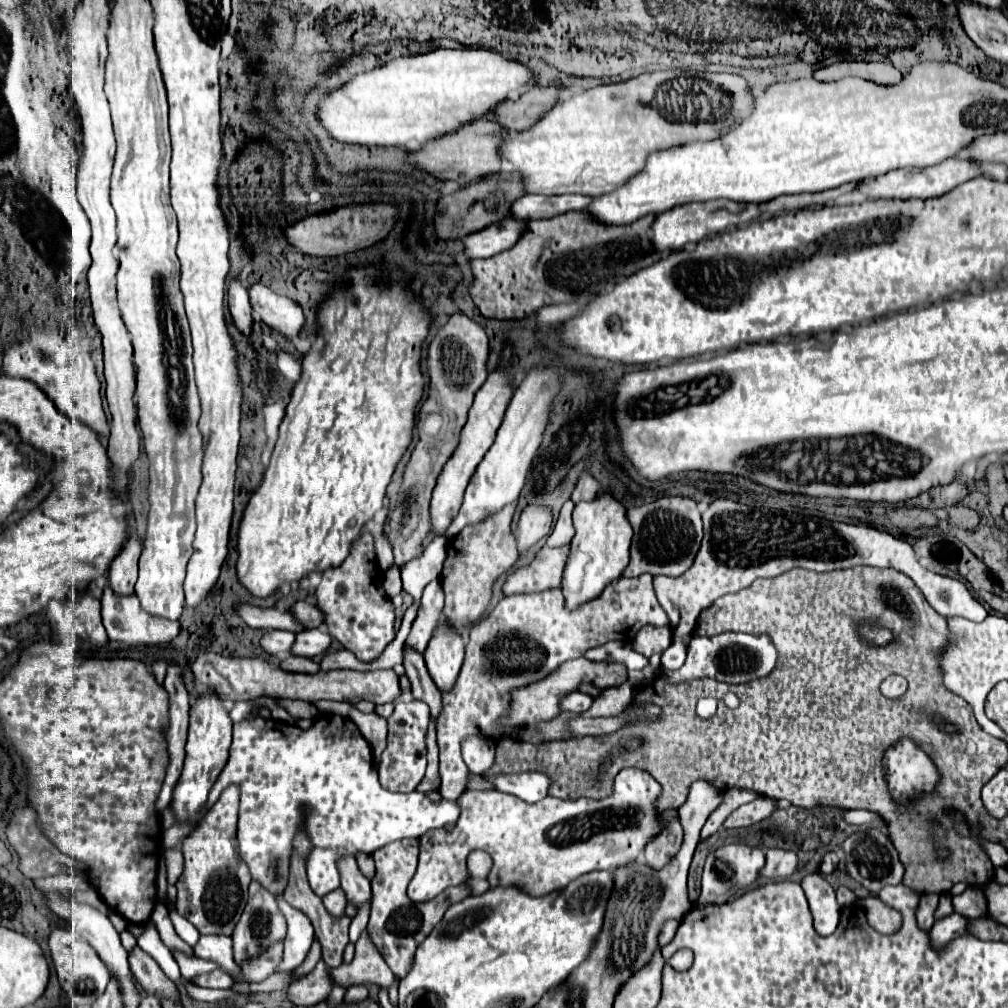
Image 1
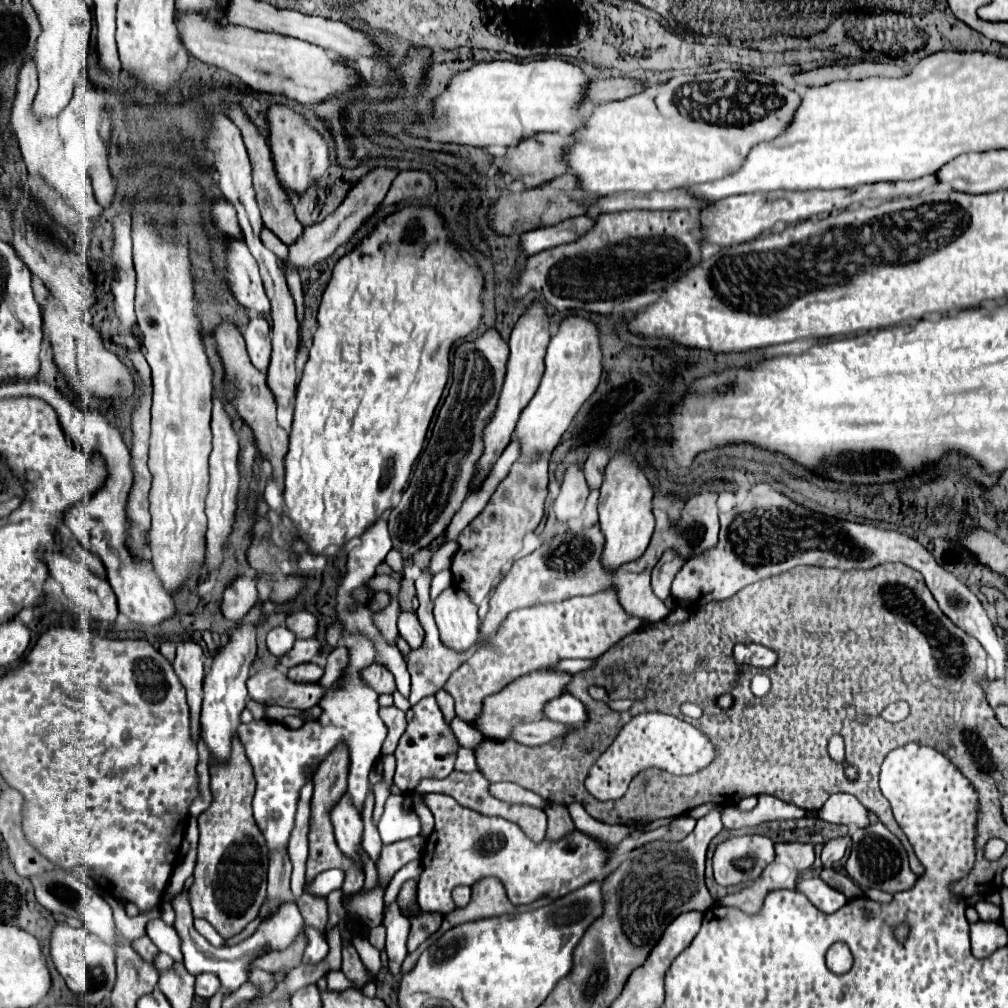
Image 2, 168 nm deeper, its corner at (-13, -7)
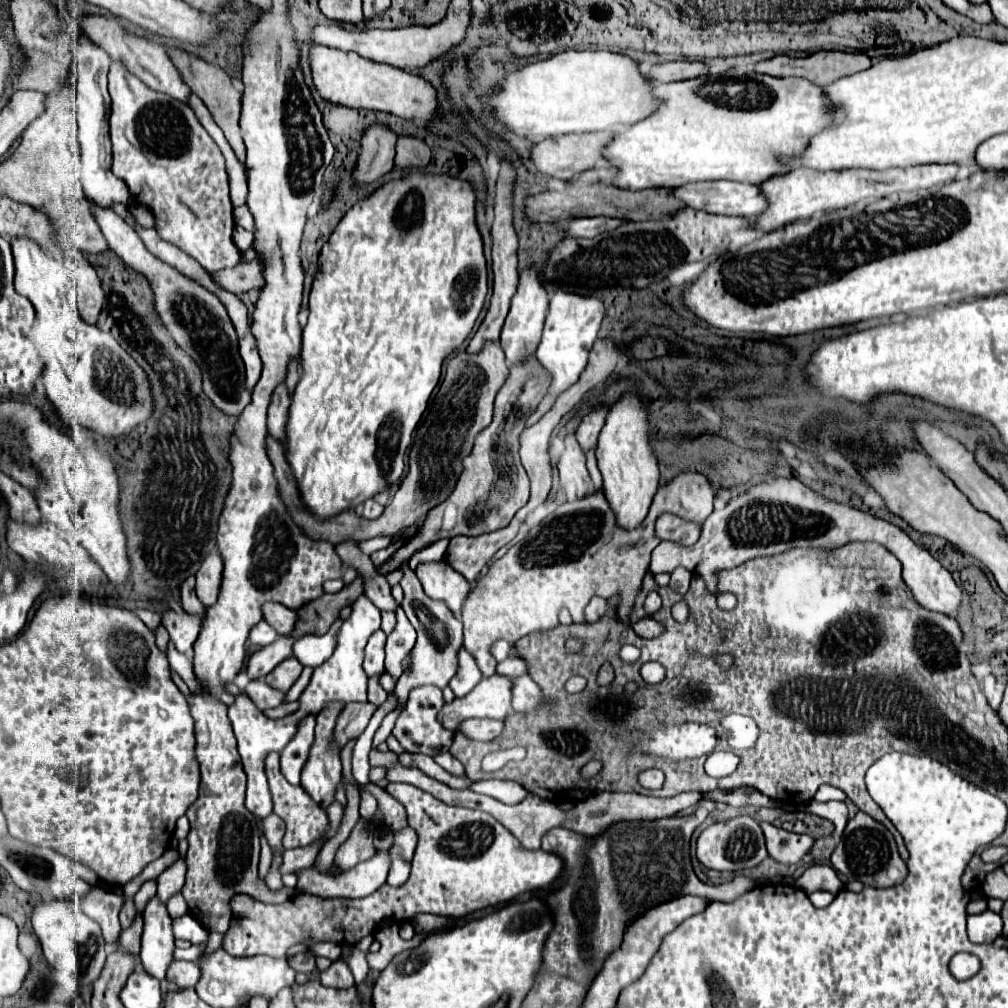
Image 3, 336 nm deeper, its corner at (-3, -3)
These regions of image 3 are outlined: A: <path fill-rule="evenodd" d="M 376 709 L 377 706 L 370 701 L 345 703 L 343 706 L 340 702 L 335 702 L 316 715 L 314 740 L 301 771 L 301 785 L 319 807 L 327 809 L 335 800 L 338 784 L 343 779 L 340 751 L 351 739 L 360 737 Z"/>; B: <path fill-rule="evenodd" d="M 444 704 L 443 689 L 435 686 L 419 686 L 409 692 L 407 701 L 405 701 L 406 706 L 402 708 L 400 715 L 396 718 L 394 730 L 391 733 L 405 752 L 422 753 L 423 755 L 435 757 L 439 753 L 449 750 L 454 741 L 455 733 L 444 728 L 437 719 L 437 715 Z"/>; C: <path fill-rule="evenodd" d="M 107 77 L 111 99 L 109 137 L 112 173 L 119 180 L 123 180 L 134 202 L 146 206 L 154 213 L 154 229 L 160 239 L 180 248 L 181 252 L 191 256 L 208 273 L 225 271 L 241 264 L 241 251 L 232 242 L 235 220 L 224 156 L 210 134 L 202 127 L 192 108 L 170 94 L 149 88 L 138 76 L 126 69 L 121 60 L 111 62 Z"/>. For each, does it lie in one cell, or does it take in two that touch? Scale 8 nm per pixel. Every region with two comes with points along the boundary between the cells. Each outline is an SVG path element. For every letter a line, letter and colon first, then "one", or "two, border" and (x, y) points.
A: two, border (343, 706), (336, 718), (333, 730), (333, 739), (340, 749)
B: one
C: one

